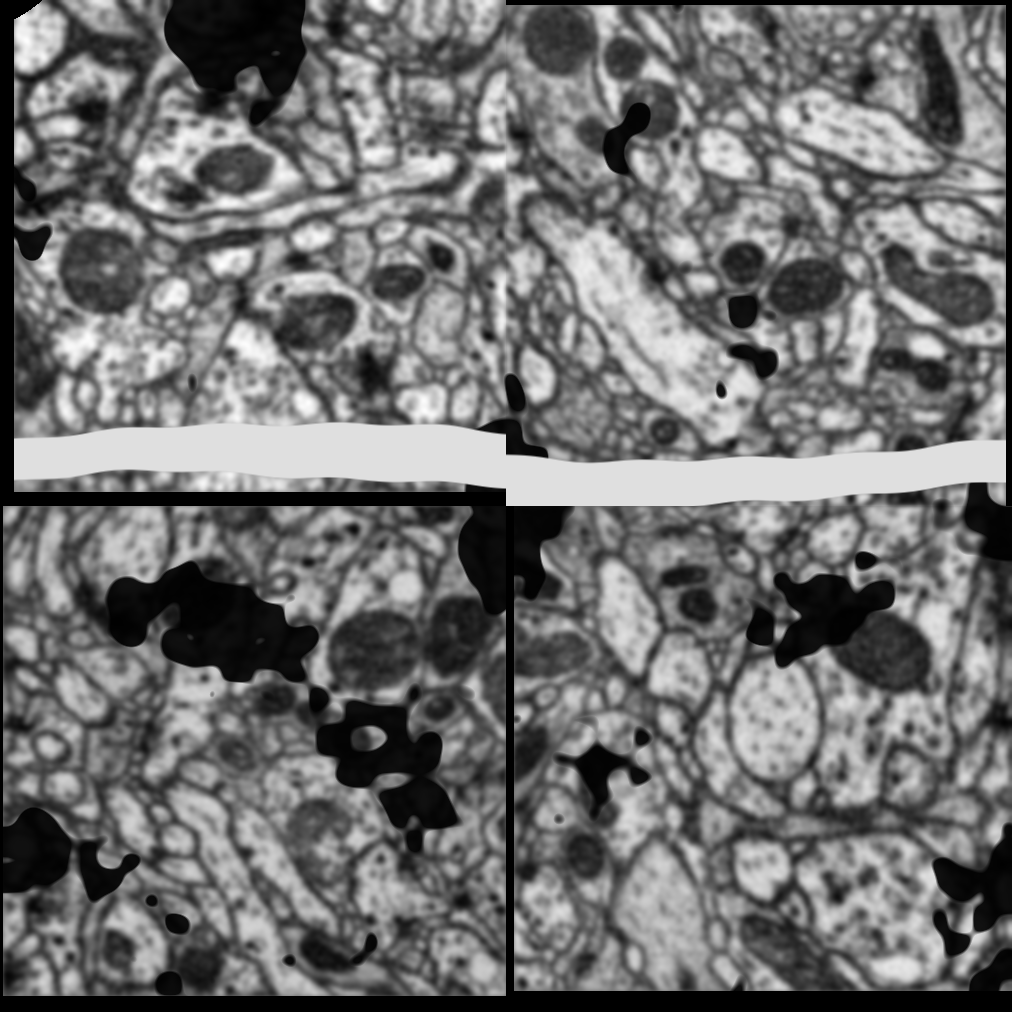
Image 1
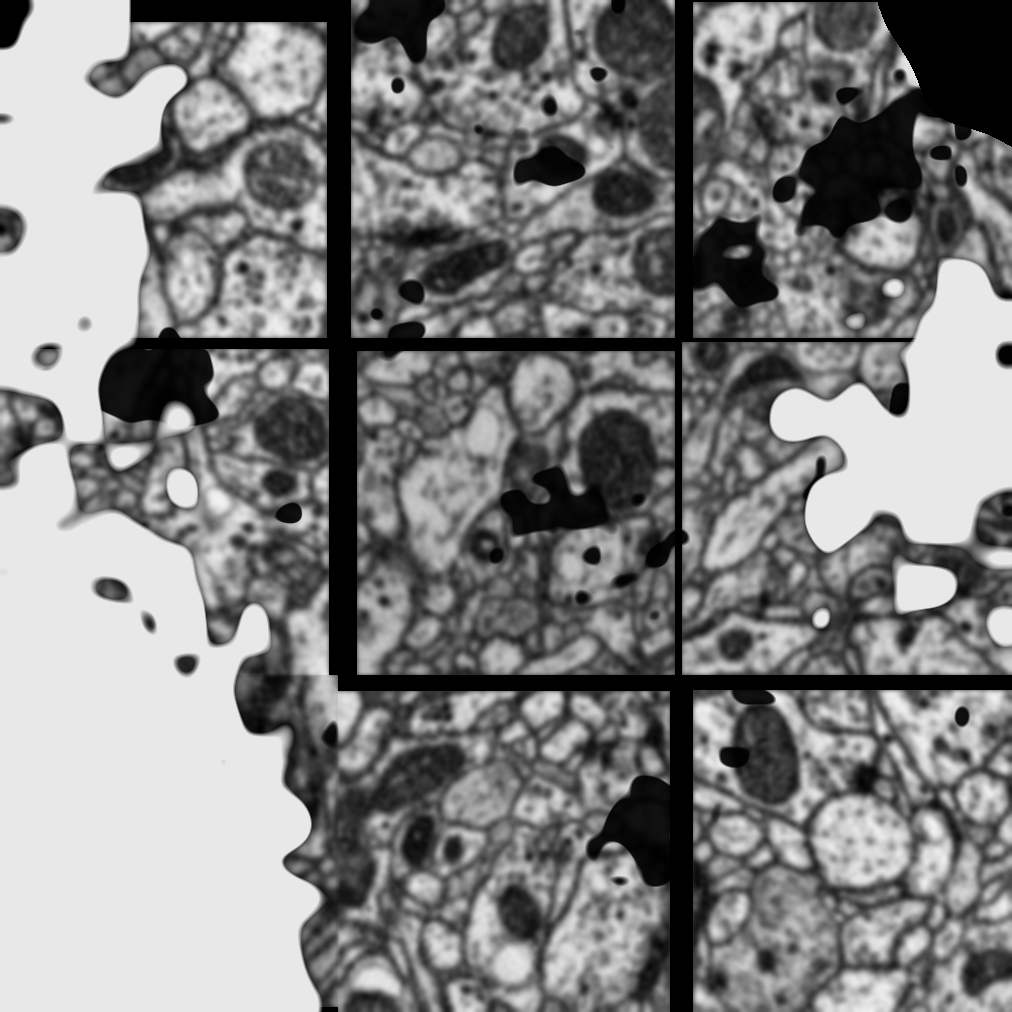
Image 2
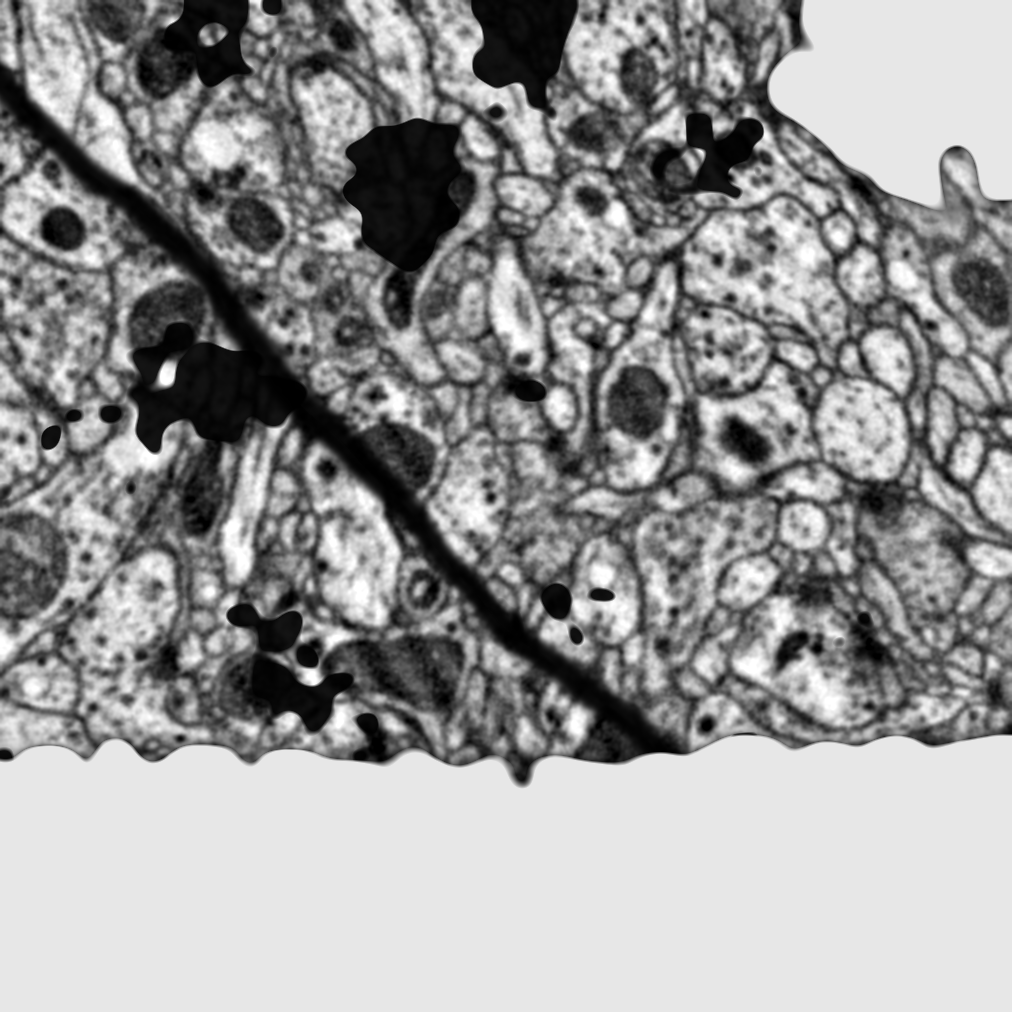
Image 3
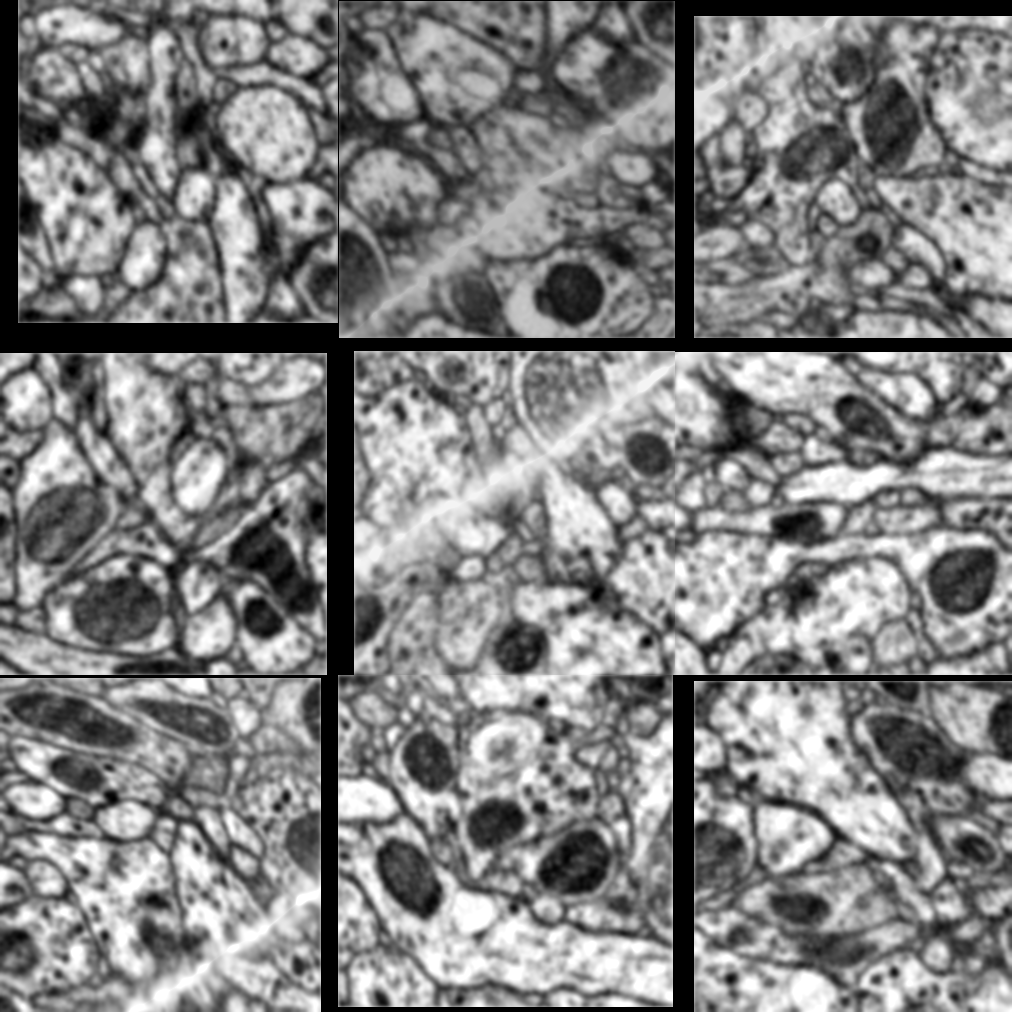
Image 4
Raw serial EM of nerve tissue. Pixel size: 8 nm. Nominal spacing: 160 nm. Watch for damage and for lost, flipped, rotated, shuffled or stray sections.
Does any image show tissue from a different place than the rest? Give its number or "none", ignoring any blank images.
none

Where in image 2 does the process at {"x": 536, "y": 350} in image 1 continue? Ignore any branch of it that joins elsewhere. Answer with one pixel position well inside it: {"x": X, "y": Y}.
{"x": 498, "y": 657}

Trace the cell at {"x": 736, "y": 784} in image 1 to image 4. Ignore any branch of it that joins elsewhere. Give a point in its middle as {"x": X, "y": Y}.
{"x": 34, "y": 800}

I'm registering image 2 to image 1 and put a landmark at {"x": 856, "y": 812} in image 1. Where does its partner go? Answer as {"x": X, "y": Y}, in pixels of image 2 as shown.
{"x": 884, "y": 741}

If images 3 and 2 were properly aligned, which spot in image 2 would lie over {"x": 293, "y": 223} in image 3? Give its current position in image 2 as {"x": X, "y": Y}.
{"x": 775, "y": 251}

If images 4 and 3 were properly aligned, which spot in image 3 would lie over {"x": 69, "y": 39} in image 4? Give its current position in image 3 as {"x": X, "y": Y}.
{"x": 945, "y": 638}

